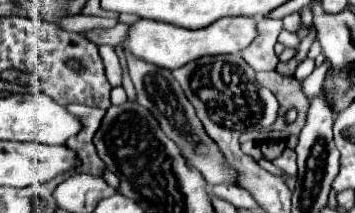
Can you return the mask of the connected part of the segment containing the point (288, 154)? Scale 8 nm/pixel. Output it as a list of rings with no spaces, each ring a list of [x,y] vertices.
[[[285,149],[273,163],[275,163],[277,167],[285,169],[287,175],[297,175],[297,163],[295,163],[295,159],[297,159],[295,151],[293,151],[293,149]]]

